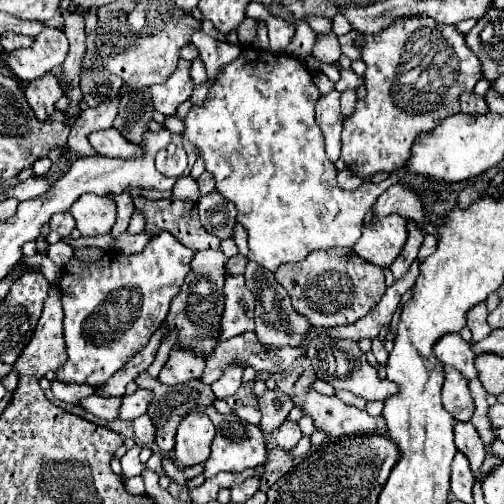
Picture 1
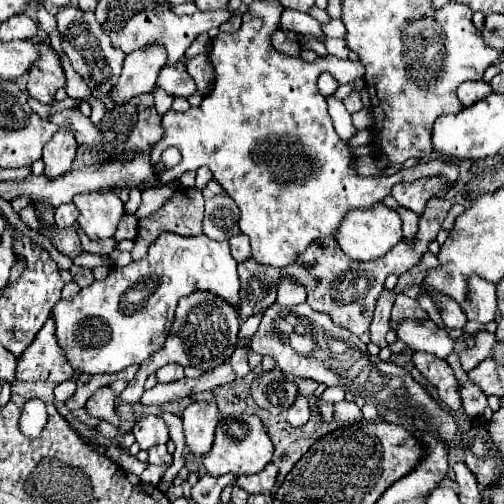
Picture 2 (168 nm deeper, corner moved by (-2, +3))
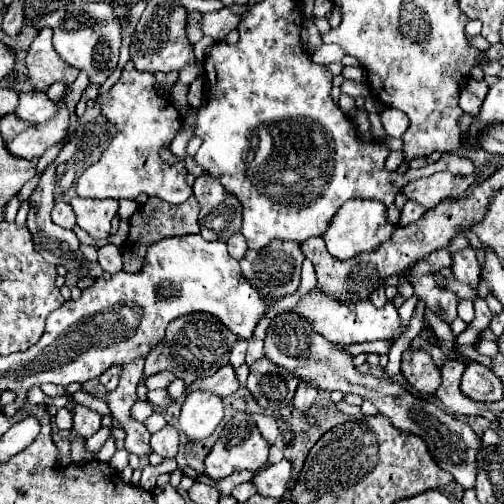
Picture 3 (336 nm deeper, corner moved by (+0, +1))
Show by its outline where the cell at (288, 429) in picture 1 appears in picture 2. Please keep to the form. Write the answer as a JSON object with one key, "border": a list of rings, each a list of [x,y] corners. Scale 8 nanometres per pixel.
{"border":[[[300,394],[300,396],[296,398],[296,402],[286,410],[286,416],[288,416],[288,422],[290,422],[294,428],[304,426],[304,424],[310,420],[310,416],[312,416],[312,408],[310,408],[310,404],[308,404],[308,398],[306,398],[304,394]]]}

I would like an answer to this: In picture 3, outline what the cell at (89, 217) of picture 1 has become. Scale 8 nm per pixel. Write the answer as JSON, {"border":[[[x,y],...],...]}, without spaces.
{"border":[[[74,196],[70,206],[78,218],[78,226],[94,240],[104,240],[110,234],[110,222],[118,212],[116,200],[84,200]]]}

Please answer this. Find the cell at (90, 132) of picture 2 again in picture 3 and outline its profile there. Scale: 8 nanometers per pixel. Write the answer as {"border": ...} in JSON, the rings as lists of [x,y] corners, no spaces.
{"border":[[[44,92],[20,94],[20,104],[16,114],[28,122],[48,122],[58,114],[56,102],[52,102]]]}

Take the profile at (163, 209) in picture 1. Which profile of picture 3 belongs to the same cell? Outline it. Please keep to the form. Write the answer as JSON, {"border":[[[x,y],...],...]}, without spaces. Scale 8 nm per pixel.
{"border":[[[190,196],[182,204],[168,204],[160,198],[148,198],[144,206],[140,206],[132,218],[130,218],[130,234],[122,246],[122,256],[124,256],[124,272],[138,272],[144,264],[144,256],[150,244],[166,238],[166,236],[186,236],[186,234],[196,234],[200,232],[198,226],[198,212],[200,206],[194,196]]]}

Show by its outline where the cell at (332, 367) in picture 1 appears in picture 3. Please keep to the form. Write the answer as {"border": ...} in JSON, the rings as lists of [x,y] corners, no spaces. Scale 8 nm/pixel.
{"border":[[[280,312],[278,316],[272,318],[264,340],[264,354],[270,362],[282,366],[290,374],[296,374],[308,386],[320,390],[338,390],[342,394],[358,394],[364,400],[372,402],[378,408],[378,412],[388,416],[398,430],[420,436],[426,442],[436,464],[446,472],[450,472],[462,488],[474,486],[476,472],[478,472],[476,450],[480,450],[480,440],[468,424],[460,422],[458,418],[454,418],[434,402],[412,394],[406,384],[400,384],[384,376],[360,374],[352,362],[354,356],[348,350],[344,350],[342,344],[334,344],[326,340],[322,334],[318,334],[312,328],[312,324],[300,314]]]}

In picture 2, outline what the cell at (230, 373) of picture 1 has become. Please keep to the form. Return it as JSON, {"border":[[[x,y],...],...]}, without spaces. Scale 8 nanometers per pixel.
{"border":[[[236,348],[236,352],[232,354],[232,358],[230,358],[230,364],[232,364],[232,368],[234,368],[234,372],[236,372],[236,376],[238,378],[242,378],[242,376],[246,376],[248,372],[250,372],[250,366],[248,366],[248,358],[246,358],[246,350],[244,348]]]}

